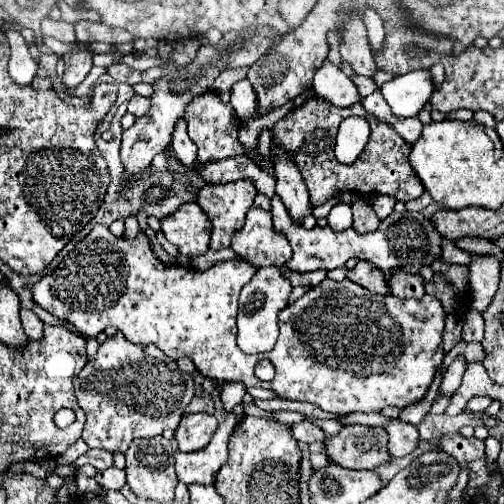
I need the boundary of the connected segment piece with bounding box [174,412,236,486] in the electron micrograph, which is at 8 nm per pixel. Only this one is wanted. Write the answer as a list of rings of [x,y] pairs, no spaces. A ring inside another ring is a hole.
[[[228,412],[226,420],[218,426],[212,442],[208,448],[198,452],[176,452],[176,474],[178,480],[184,484],[214,484],[214,478],[218,470],[228,460],[228,440],[234,432],[236,416],[234,412]]]

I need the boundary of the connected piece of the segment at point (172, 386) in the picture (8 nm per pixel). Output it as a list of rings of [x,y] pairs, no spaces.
[[[116,332],[74,378],[74,394],[86,414],[82,432],[90,448],[104,448],[108,452],[126,452],[136,438],[162,434],[166,428],[176,430],[184,408],[194,396],[194,380],[182,372],[178,364],[160,352],[158,346],[132,344],[124,334]]]

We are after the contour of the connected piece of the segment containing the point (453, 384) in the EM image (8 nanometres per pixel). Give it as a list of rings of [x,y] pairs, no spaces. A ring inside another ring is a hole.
[[[460,354],[448,366],[448,370],[444,374],[444,380],[442,380],[442,386],[440,386],[440,394],[452,394],[452,392],[456,392],[460,382],[462,382],[464,370],[466,370],[466,358]]]

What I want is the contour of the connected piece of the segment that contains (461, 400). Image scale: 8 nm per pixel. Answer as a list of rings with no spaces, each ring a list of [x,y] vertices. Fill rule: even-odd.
[[[456,392],[456,394],[452,396],[448,408],[446,408],[446,414],[448,414],[448,416],[456,416],[456,414],[460,414],[460,412],[464,410],[464,406],[466,406],[466,398]]]

